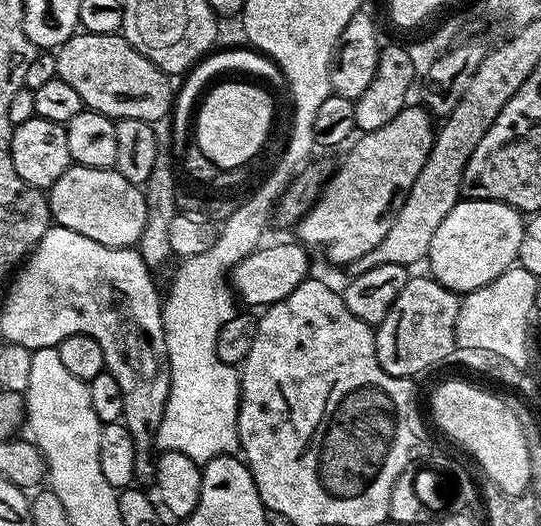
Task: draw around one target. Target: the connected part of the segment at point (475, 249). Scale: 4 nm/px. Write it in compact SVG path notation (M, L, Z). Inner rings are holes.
M460 199L445 215L433 243L429 243L426 264L431 264L430 276L454 293L466 295L477 287L485 287L497 275L512 268L519 260L523 238L524 214L512 205L500 201Z

